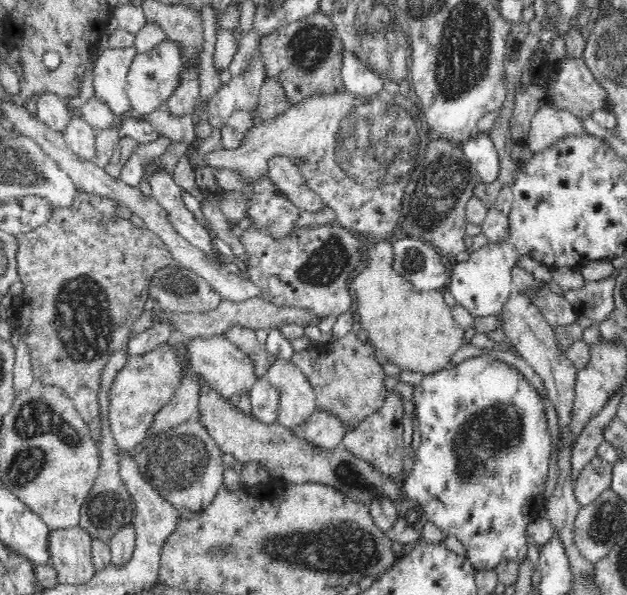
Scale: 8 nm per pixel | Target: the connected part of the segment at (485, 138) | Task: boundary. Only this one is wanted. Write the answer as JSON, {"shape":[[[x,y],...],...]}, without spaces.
{"shape":[[[476,132],[470,139],[462,142],[461,148],[468,162],[478,172],[480,182],[487,185],[500,178],[499,154],[489,135]]]}

